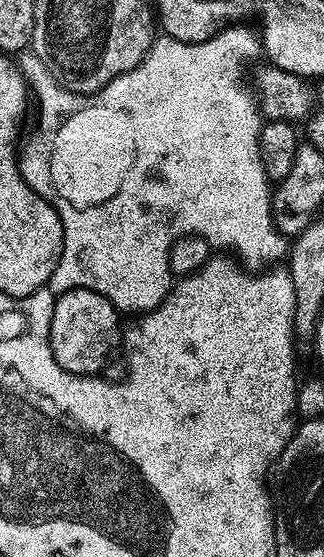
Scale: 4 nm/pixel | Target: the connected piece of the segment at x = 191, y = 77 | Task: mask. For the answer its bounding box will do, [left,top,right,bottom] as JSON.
[20,26,288,314]

